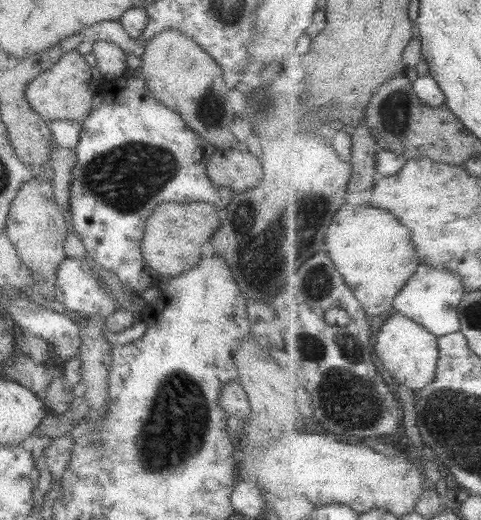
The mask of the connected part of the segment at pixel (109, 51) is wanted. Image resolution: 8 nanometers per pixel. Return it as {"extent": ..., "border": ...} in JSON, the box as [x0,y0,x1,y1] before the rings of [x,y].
{"extent":[91,41,127,80],"border":[[[93,41],[91,51],[96,58],[95,67],[104,79],[122,80],[122,73],[127,68],[127,55],[118,45],[114,45],[110,41]]]}

